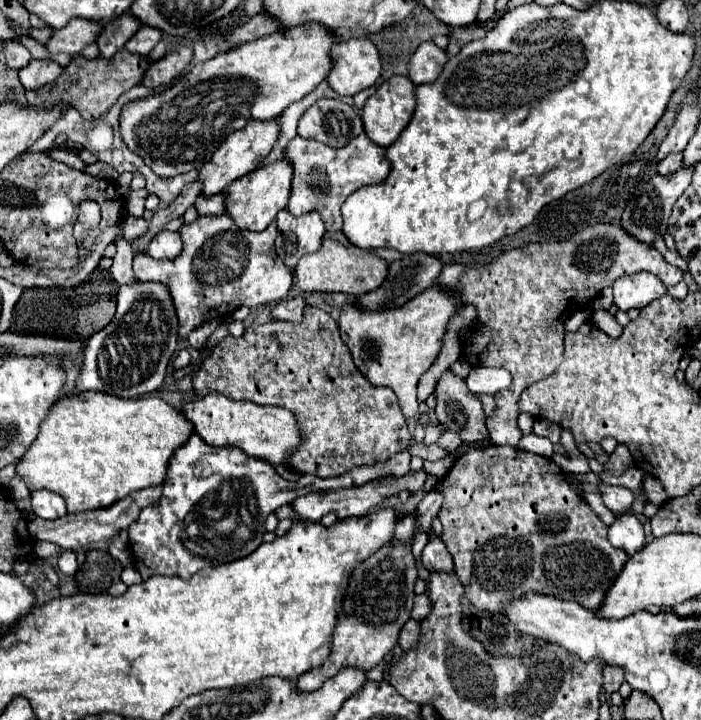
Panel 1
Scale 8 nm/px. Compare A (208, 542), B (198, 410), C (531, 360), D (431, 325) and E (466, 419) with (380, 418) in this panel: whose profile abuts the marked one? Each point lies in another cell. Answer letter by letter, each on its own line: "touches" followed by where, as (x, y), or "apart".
A: touches (353, 466)
B: touches (263, 405)
C: apart
D: touches (366, 377)
E: apart

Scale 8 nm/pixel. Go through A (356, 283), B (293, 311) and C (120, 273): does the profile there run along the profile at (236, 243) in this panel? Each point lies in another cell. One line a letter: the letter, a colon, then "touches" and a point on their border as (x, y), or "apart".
A: touches (294, 276)
B: touches (279, 300)
C: touches (132, 268)

